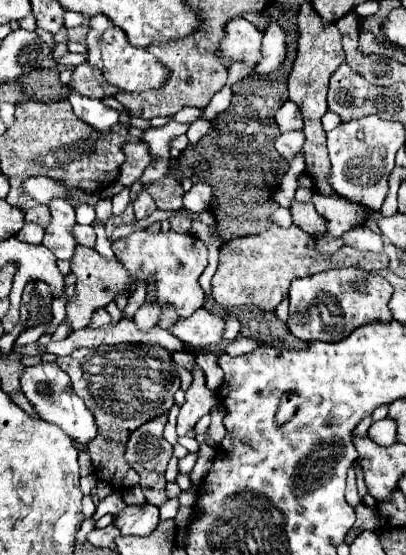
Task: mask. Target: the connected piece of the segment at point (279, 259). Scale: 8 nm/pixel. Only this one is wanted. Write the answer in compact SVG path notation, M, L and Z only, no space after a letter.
M272 224L262 234L232 238L230 242L224 242L220 246L220 266L212 280L212 298L224 308L252 304L264 312L274 312L278 304L288 296L288 286L296 278L330 268L352 266L366 272L378 272L388 266L386 254L366 254L350 246L342 246L336 254L320 254L308 246L310 240L312 236L296 224L292 224L290 228Z

